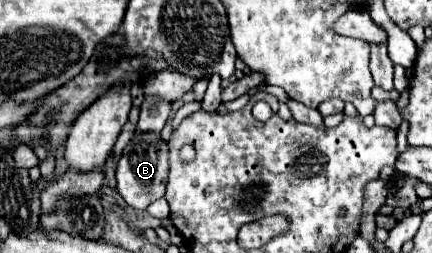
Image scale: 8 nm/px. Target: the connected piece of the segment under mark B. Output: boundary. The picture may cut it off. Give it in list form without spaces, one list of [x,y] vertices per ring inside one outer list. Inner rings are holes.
[[[137,131],[133,139],[125,145],[123,155],[117,165],[117,191],[133,209],[147,209],[153,201],[165,195],[165,185],[169,177],[169,145],[159,133]]]

